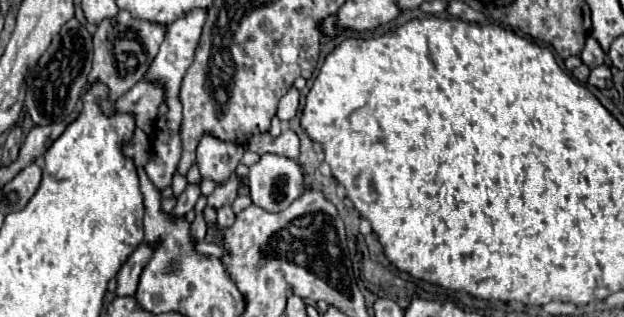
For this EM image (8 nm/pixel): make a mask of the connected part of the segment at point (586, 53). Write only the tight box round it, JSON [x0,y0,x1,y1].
[580,37,606,69]

